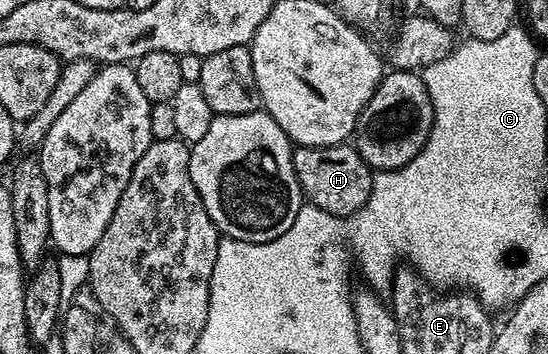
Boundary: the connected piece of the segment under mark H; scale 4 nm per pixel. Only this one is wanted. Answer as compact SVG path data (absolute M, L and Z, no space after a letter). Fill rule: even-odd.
M347 143L324 147L296 146L291 156L299 188L310 206L319 207L330 215L350 217L360 211L365 201L369 201L373 171L354 146Z

